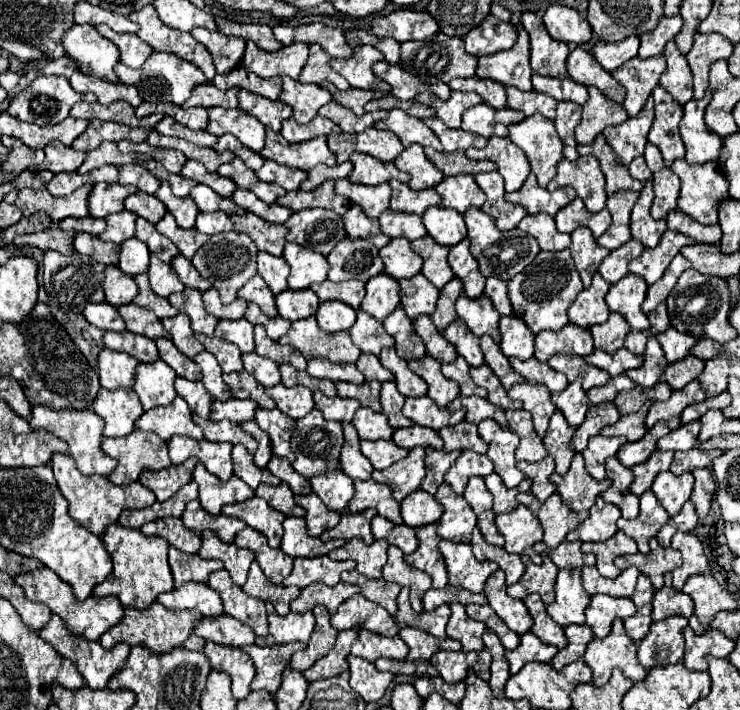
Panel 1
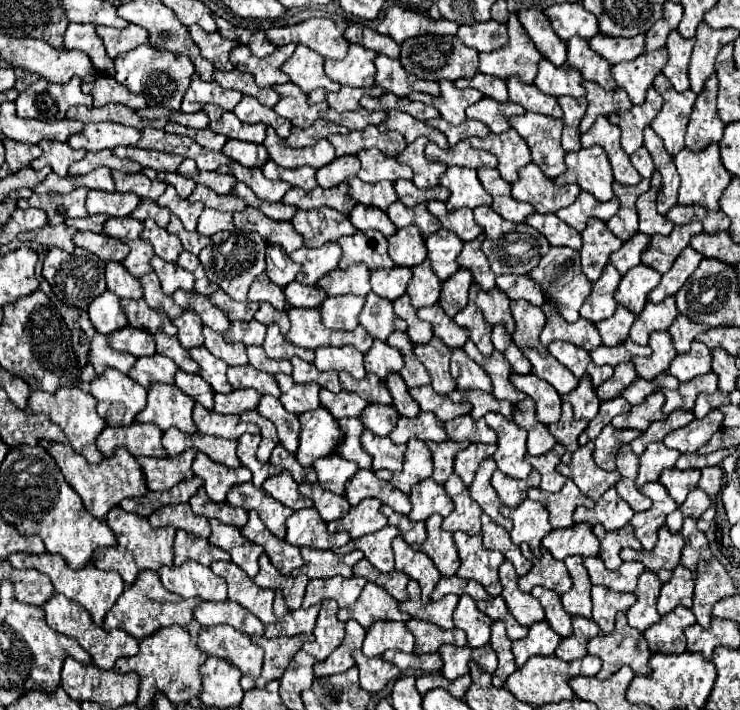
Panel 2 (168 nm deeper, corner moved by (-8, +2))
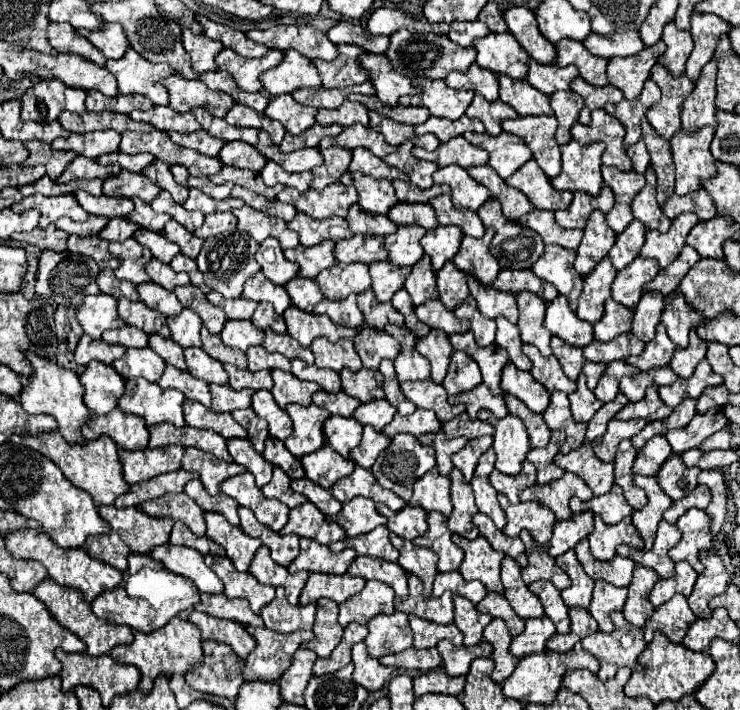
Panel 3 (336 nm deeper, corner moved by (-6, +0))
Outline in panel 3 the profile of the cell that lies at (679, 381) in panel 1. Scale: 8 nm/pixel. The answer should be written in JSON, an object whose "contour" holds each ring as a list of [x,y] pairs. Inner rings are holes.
{"contour":[[[695,329],[689,331],[689,347],[685,349],[677,349],[669,367],[681,377],[681,379],[689,379],[689,375],[693,375],[697,363],[701,359],[705,359],[707,353],[707,343],[703,339],[697,337]]]}

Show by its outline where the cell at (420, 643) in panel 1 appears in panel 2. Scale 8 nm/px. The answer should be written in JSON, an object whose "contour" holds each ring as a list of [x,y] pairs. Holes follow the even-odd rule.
{"contour":[[[409,619],[407,621],[407,627],[409,631],[415,635],[415,649],[413,653],[415,655],[423,655],[423,653],[437,653],[437,649],[445,643],[451,643],[451,645],[457,645],[457,647],[463,647],[467,645],[465,641],[465,633],[461,629],[439,629],[437,625],[433,623],[427,623],[427,621],[417,621],[417,619]]]}

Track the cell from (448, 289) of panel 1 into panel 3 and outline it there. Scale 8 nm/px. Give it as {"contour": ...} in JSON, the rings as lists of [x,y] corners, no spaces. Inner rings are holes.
{"contour":[[[447,261],[439,271],[437,271],[437,287],[439,287],[439,299],[447,309],[455,309],[467,295],[467,275],[457,269],[453,261]]]}

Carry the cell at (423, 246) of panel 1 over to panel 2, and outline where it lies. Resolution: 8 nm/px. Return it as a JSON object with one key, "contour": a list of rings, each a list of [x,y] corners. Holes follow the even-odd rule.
{"contour":[[[439,229],[433,235],[425,239],[427,249],[429,249],[429,259],[431,259],[431,269],[441,281],[447,281],[459,269],[457,265],[457,255],[461,253],[463,243],[455,233],[447,233],[447,229]]]}

